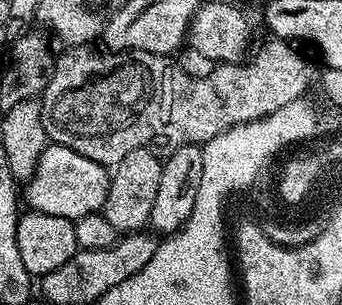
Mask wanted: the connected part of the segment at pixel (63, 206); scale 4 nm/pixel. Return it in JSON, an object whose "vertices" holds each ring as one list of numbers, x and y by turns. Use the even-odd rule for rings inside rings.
{"vertices":[[49,142,34,173,23,184,22,199,29,203,27,206,31,210,75,221,103,212,111,180,109,168,98,161,90,161,90,157,82,157,82,153,74,153,74,149,66,149,66,145]]}

